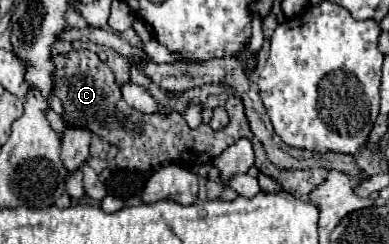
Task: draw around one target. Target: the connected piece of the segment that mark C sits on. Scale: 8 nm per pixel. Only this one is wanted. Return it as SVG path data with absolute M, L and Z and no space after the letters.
M88 49L70 51L66 55L56 55L52 59L54 65L54 89L52 93L62 101L64 113L62 121L66 127L88 129L88 125L98 125L98 137L110 145L120 149L120 169L130 171L150 171L164 163L184 163L188 167L202 165L214 161L226 147L230 147L236 139L248 137L256 151L256 167L260 173L272 177L278 185L290 191L296 197L308 195L314 187L318 187L326 179L326 169L278 169L266 159L266 151L262 143L250 133L248 119L244 115L244 105L240 97L230 97L226 101L226 111L230 115L230 123L224 129L210 129L202 123L196 129L190 129L182 115L178 113L152 113L144 115L124 103L120 87L114 79L112 69L98 59L96 53Z

